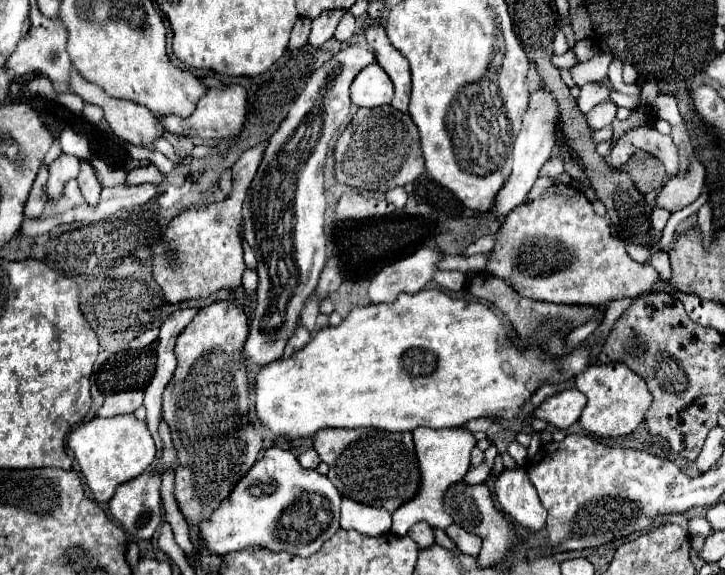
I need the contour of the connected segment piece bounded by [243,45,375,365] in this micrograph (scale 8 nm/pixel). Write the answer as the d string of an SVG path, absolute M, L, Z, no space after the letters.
M351 45L319 67L293 103L289 115L269 139L257 175L243 203L245 239L257 257L257 309L251 319L243 357L255 365L281 359L293 335L303 301L315 291L319 273L327 261L327 237L323 233L325 193L323 165L329 139L349 115L349 85L357 73L375 61L371 49Z

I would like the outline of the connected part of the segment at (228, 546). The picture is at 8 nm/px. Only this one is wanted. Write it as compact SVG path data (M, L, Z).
M269 447L263 457L257 459L257 463L249 469L249 473L231 489L227 501L221 501L219 507L211 513L211 517L199 523L199 533L207 549L211 549L211 553L219 557L247 547L263 547L271 553L287 551L297 557L311 557L331 535L337 533L339 503L341 493L325 475L321 475L317 469L301 467L291 451Z

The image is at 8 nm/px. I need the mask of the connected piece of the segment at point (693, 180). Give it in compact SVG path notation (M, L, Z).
M693 157L689 171L679 173L677 177L671 177L667 185L659 191L655 205L667 209L669 213L675 213L687 207L699 197L703 181L705 181L705 167L697 157Z

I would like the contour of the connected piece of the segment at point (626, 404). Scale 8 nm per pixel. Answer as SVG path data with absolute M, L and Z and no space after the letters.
M621 363L589 365L575 377L575 387L587 397L579 423L587 433L597 437L619 437L635 431L653 403L653 395L649 393L645 379L637 377L637 373L629 371L629 367Z

